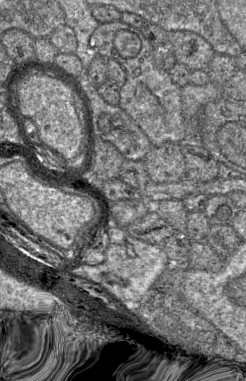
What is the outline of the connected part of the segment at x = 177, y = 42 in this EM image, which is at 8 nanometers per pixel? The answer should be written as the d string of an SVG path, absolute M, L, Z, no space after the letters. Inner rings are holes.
M189 31L167 32L177 62L192 70L206 70L214 56L211 45L201 36Z

